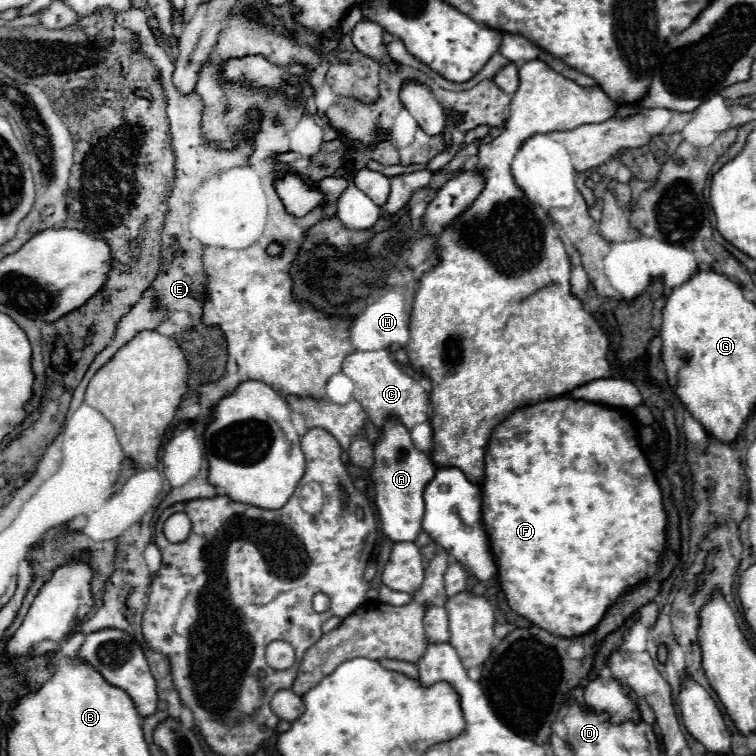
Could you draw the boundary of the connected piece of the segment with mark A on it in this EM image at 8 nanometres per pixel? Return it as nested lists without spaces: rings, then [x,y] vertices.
[[[388,420],[382,428],[382,438],[374,444],[374,468],[370,478],[376,490],[376,508],[382,524],[382,534],[392,542],[414,542],[420,534],[424,516],[424,488],[434,478],[436,466],[430,456],[416,450],[408,428],[398,420]]]

